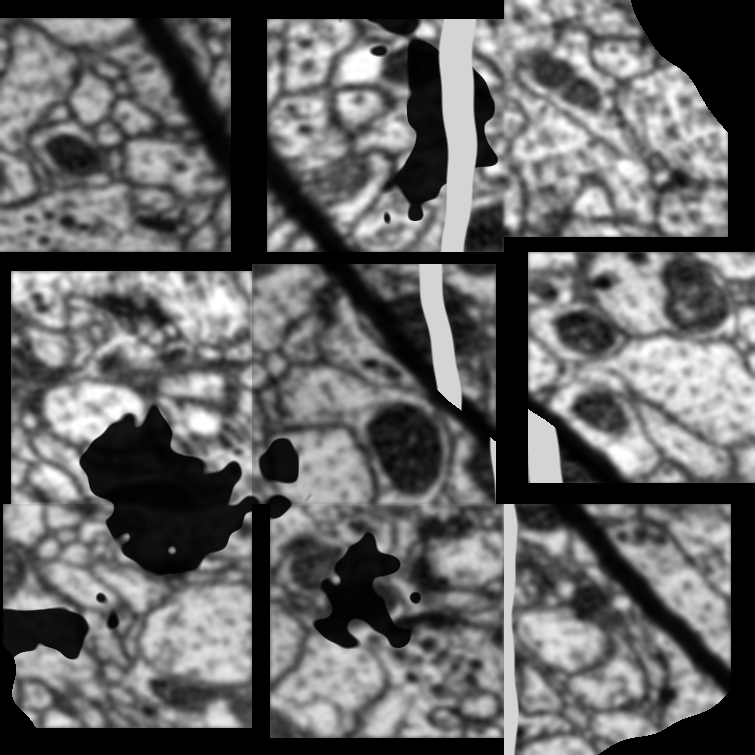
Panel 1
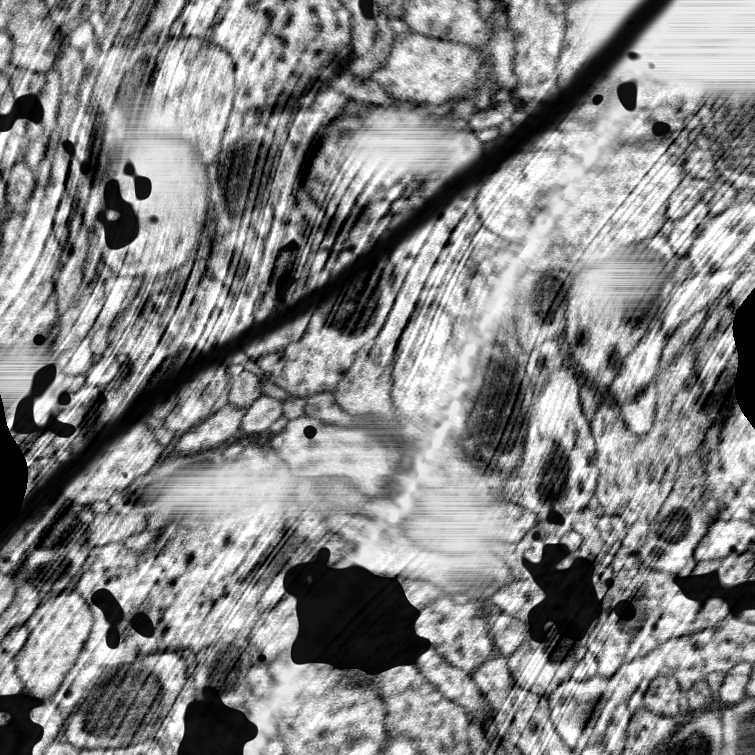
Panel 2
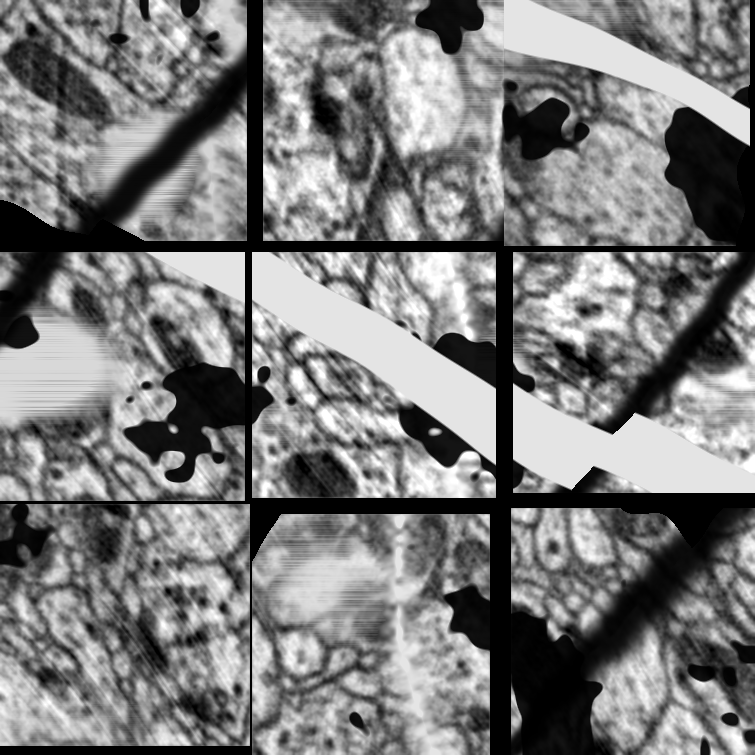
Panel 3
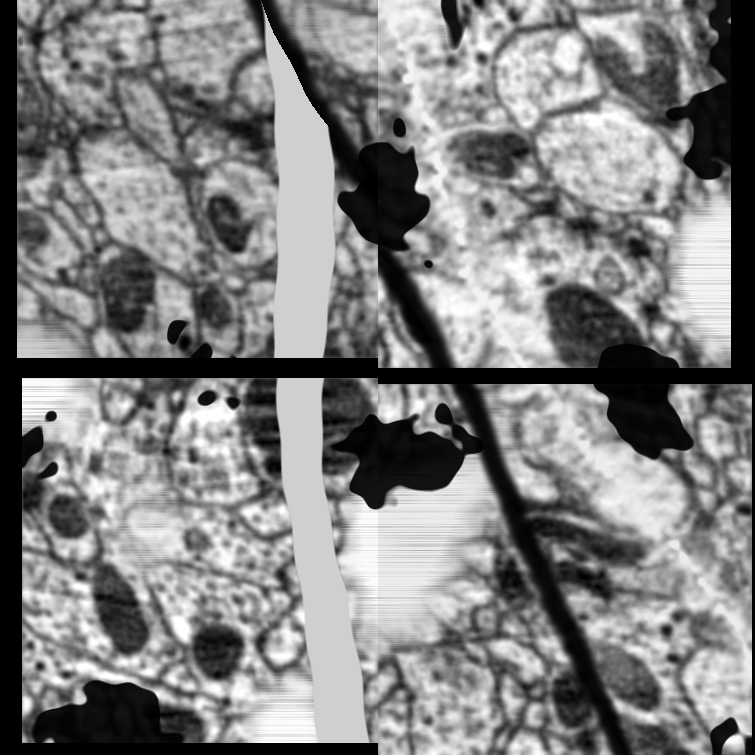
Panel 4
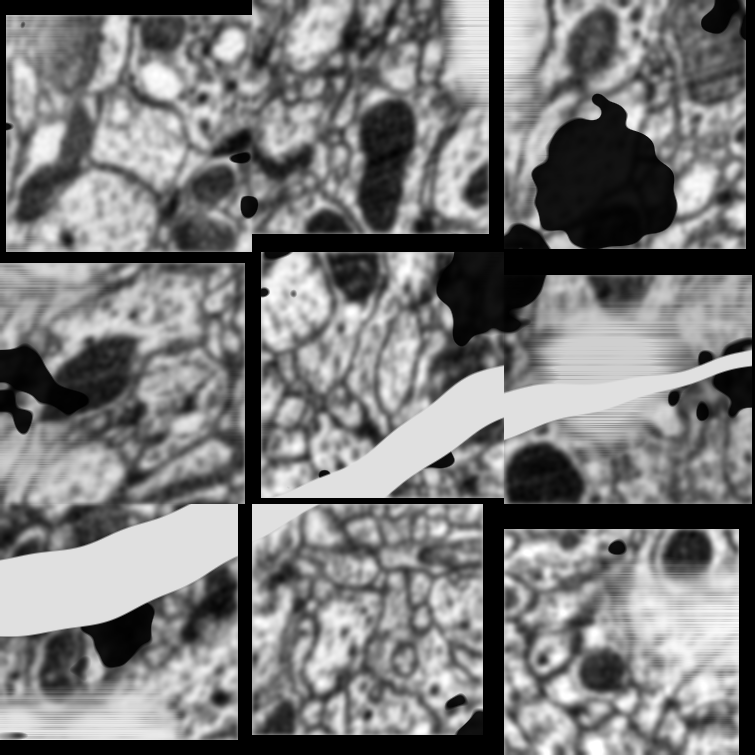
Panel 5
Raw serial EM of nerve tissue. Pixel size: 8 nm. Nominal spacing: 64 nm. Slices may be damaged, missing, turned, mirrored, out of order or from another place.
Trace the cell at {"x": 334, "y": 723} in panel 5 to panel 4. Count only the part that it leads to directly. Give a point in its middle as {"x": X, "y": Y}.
{"x": 513, "y": 696}

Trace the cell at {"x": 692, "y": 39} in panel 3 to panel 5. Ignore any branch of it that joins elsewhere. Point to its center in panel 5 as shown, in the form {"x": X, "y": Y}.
{"x": 316, "y": 30}

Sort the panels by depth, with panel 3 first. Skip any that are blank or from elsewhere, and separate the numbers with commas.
3, 4, 2, 1, 5

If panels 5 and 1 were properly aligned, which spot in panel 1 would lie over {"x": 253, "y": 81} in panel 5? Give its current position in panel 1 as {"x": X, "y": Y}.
{"x": 479, "y": 620}

